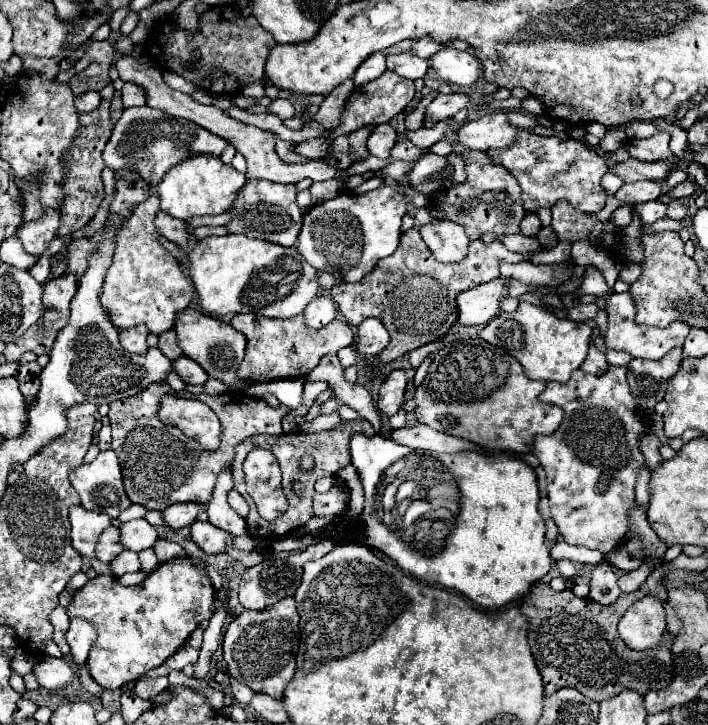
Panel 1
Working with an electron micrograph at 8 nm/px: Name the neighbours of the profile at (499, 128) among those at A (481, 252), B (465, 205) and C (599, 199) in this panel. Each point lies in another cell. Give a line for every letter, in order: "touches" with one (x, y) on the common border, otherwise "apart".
A: apart
B: touches (478, 150)
C: touches (507, 147)

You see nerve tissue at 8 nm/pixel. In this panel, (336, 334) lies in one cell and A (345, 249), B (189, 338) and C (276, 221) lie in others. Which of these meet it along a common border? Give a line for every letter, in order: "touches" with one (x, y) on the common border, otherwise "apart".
A: apart
B: touches (244, 350)
C: apart

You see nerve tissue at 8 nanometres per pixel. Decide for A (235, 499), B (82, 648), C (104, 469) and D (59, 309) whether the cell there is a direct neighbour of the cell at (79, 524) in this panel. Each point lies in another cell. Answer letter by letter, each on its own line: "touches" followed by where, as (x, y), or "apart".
A: apart
B: apart
C: touches (95, 511)
D: apart

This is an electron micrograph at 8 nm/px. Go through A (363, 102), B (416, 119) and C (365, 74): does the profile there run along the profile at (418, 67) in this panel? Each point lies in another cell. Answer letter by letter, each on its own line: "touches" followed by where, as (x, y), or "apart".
A: touches (400, 75)
B: apart
C: touches (385, 61)

